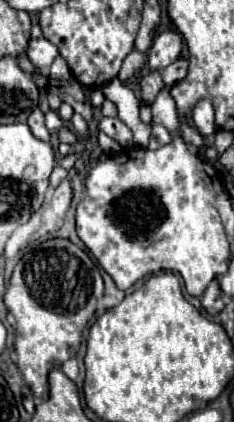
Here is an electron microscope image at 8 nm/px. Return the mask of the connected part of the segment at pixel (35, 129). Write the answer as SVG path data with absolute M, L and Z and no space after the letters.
M35 108L35 110L31 112L27 124L29 124L31 132L33 132L37 138L41 138L41 140L49 140L49 130L45 128L45 114L43 114L39 108Z

